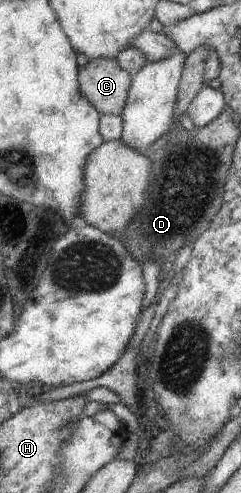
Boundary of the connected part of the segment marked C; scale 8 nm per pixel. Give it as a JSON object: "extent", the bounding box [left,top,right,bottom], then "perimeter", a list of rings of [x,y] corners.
{"extent":[80,58,132,115],"perimeter":[[[112,58],[89,60],[80,67],[81,95],[96,107],[102,115],[122,113],[128,105],[128,94],[132,85],[132,77],[126,73],[119,62]]]}

